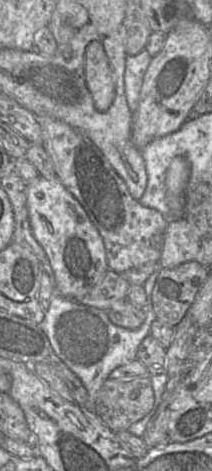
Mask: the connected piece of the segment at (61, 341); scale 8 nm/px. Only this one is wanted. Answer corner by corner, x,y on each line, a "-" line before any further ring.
159,270
152,273
144,282
146,295
145,319
137,329
130,330
113,324
105,310
81,304
74,299
53,293
50,306
38,324
45,333
57,357
81,380
87,390
88,398
83,405
95,410
97,394
110,373
119,366
126,365
137,358
138,348
143,339
150,335
152,322
156,315
152,306
152,290

